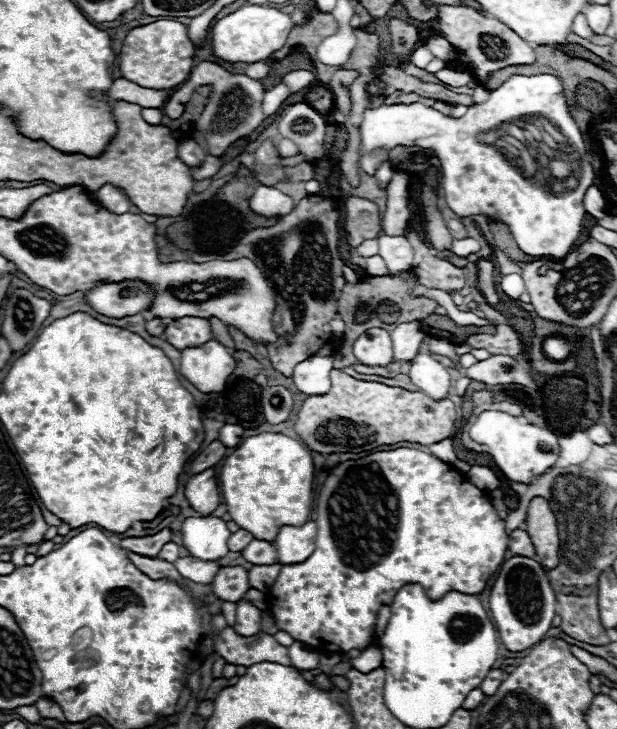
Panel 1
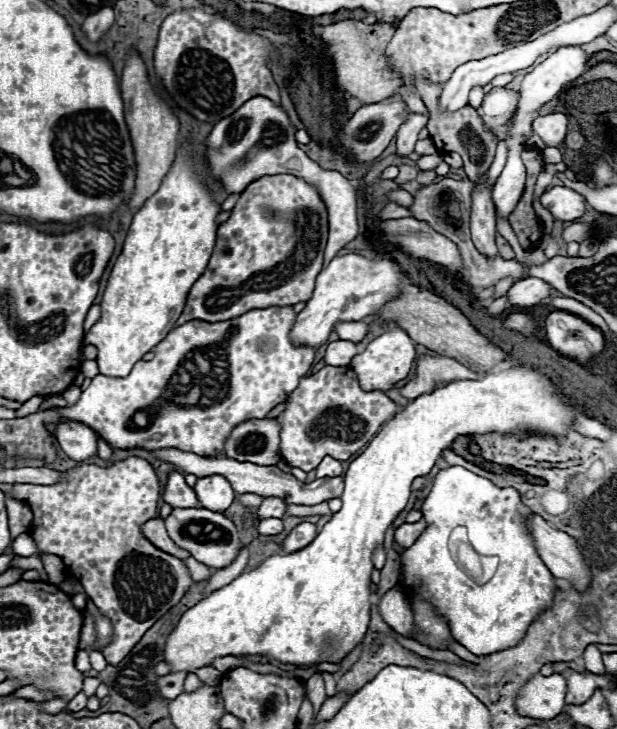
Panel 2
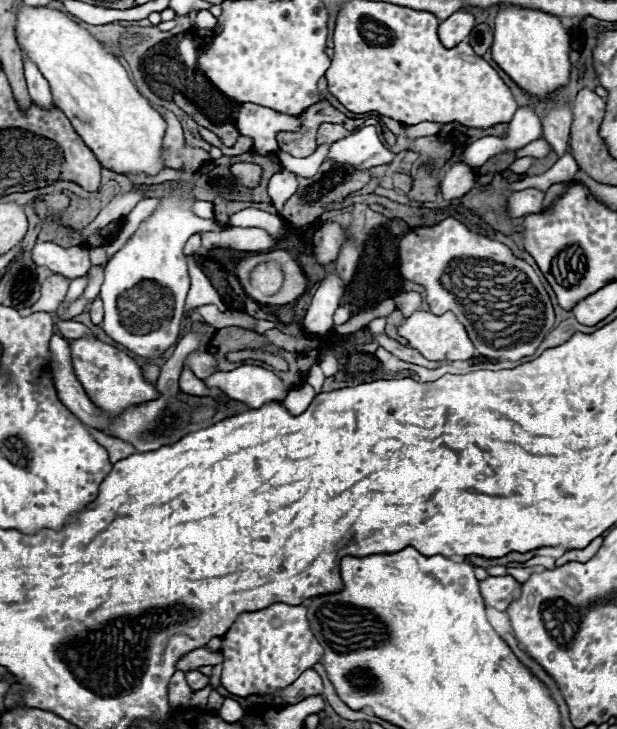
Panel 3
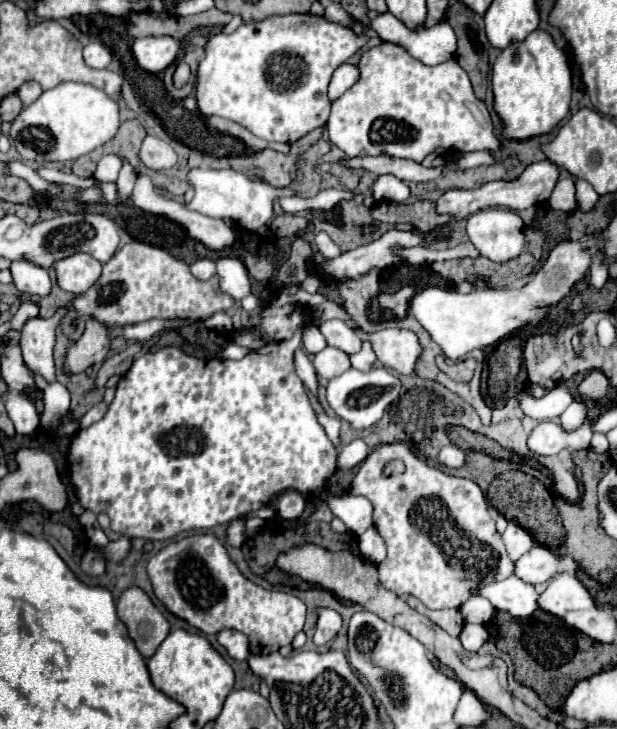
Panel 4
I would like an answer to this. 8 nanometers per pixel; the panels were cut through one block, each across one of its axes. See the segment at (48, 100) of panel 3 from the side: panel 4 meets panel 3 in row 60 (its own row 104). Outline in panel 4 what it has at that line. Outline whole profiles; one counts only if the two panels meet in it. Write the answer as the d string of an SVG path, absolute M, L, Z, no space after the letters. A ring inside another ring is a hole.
M26 82L20 86L20 90L16 94L22 98L24 106L30 106L34 100L38 100L38 96L42 94L42 88L36 82Z

